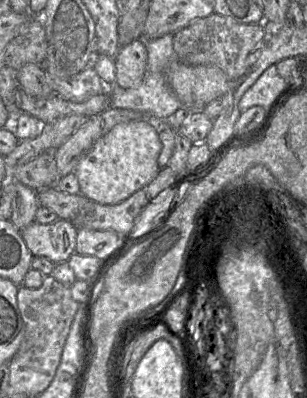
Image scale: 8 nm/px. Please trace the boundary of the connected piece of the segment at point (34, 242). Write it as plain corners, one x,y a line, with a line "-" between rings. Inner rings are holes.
59,219
51,224
33,222
20,233
34,257
44,257
60,264
75,253
77,230
71,221

